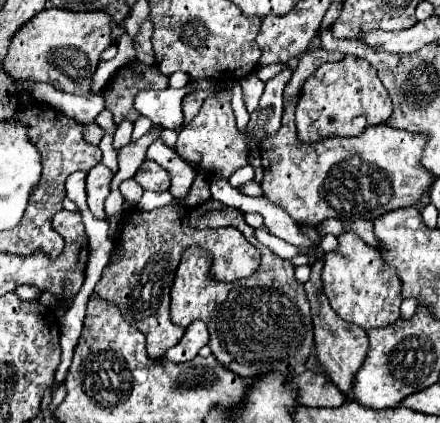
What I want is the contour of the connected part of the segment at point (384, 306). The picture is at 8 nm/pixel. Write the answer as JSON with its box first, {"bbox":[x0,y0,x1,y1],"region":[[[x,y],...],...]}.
{"bbox":[323,233,403,329],"region":[[[343,233],[337,237],[339,245],[335,251],[323,255],[323,291],[329,297],[333,311],[363,329],[385,327],[399,319],[399,307],[403,301],[401,281],[397,271],[387,265],[381,253],[369,247],[357,233]]]}

